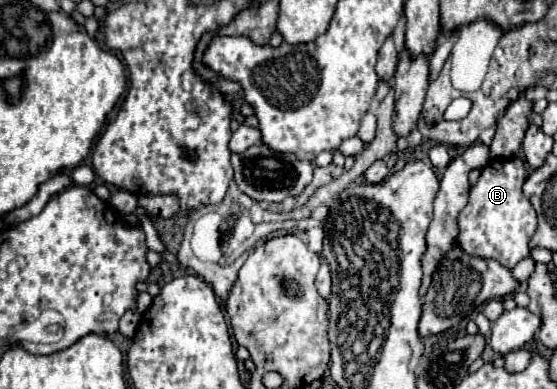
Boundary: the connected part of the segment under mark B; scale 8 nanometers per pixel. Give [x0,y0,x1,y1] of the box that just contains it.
[458,156,536,268]

